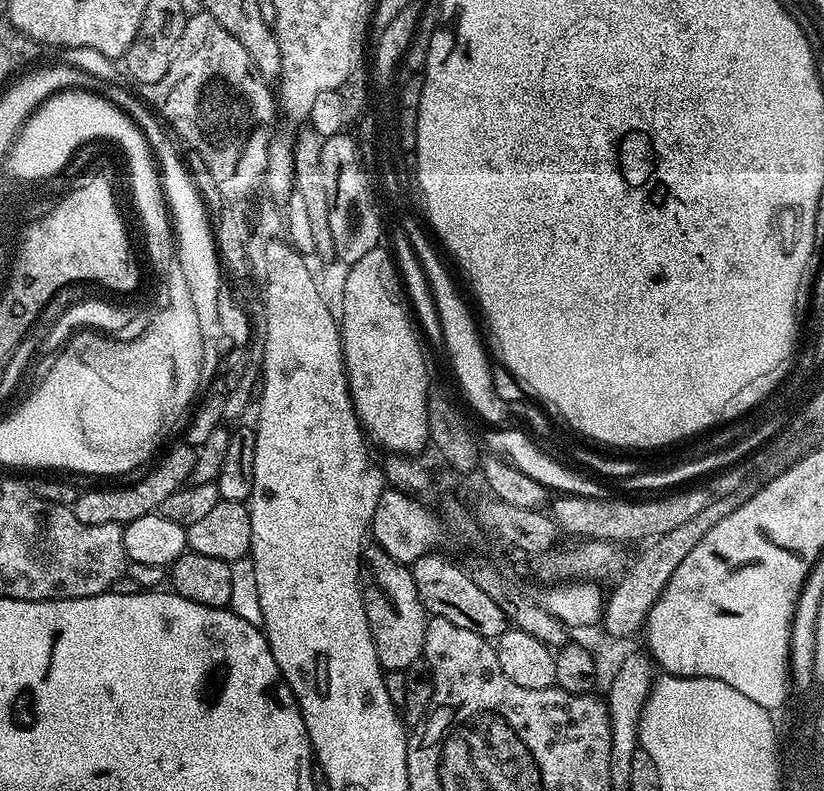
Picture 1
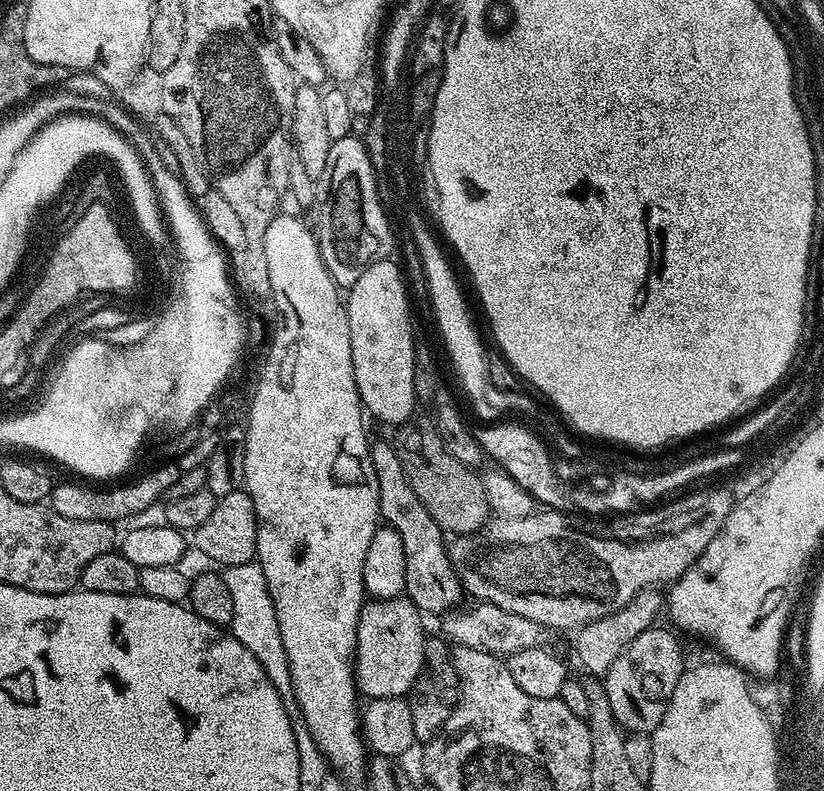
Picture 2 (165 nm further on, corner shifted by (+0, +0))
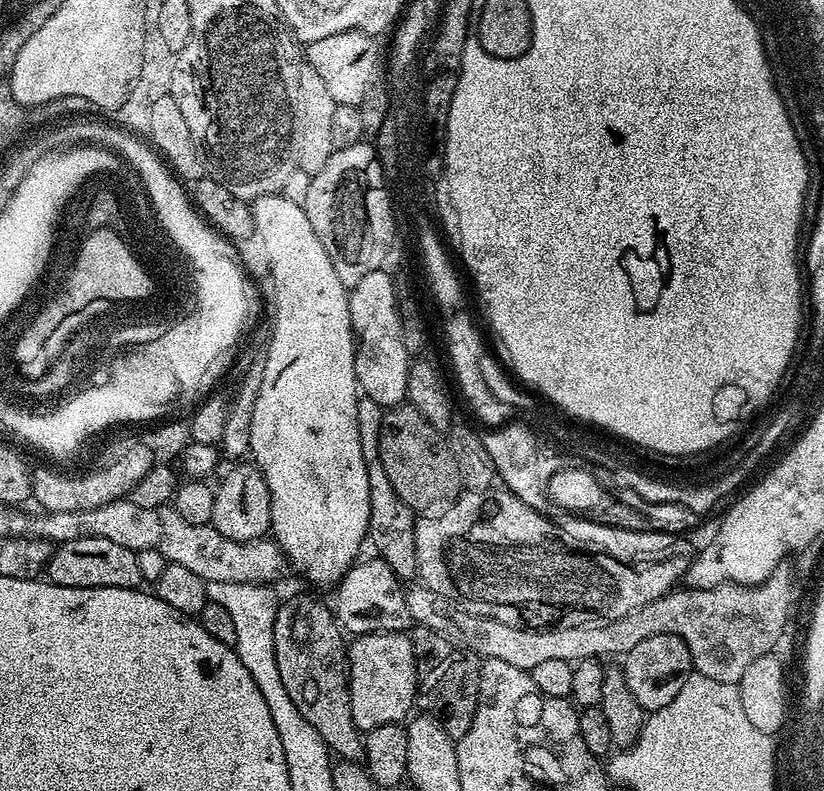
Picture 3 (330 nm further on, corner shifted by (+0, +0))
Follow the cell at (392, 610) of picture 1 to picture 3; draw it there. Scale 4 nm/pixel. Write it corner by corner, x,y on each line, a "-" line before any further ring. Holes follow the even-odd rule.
367,632
364,636
357,636
347,645
348,649
348,689
350,690
350,710
354,714
354,726
360,728
361,733
367,733
376,727
386,724
400,724
403,716
411,710
412,704
418,700
418,671
416,672
416,652
412,649
411,635
402,632

